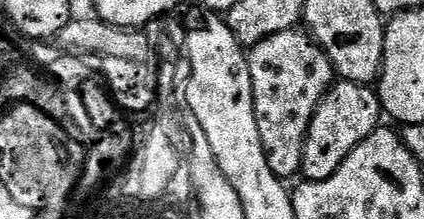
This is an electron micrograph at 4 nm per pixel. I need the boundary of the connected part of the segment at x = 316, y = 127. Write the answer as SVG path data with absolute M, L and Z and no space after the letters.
M338 81L319 104L319 108L309 125L309 131L303 144L301 174L310 182L327 180L341 167L343 160L347 160L349 153L363 140L367 140L367 136L371 136L371 132L382 125L382 122L381 99L378 91L372 85L360 86L358 82Z

